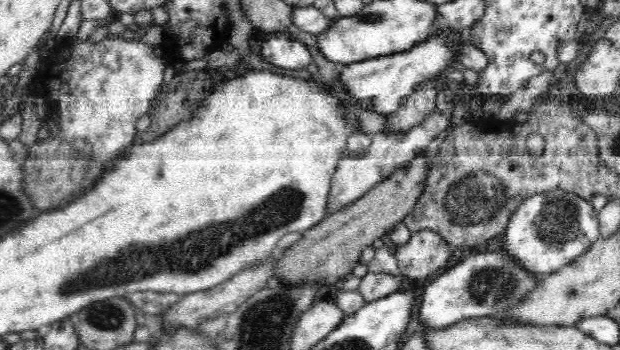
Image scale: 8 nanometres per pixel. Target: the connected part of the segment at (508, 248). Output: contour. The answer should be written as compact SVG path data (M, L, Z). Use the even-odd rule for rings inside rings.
M548 190L525 197L504 226L504 252L532 274L554 273L575 260L599 236L598 213L589 200L569 190Z

